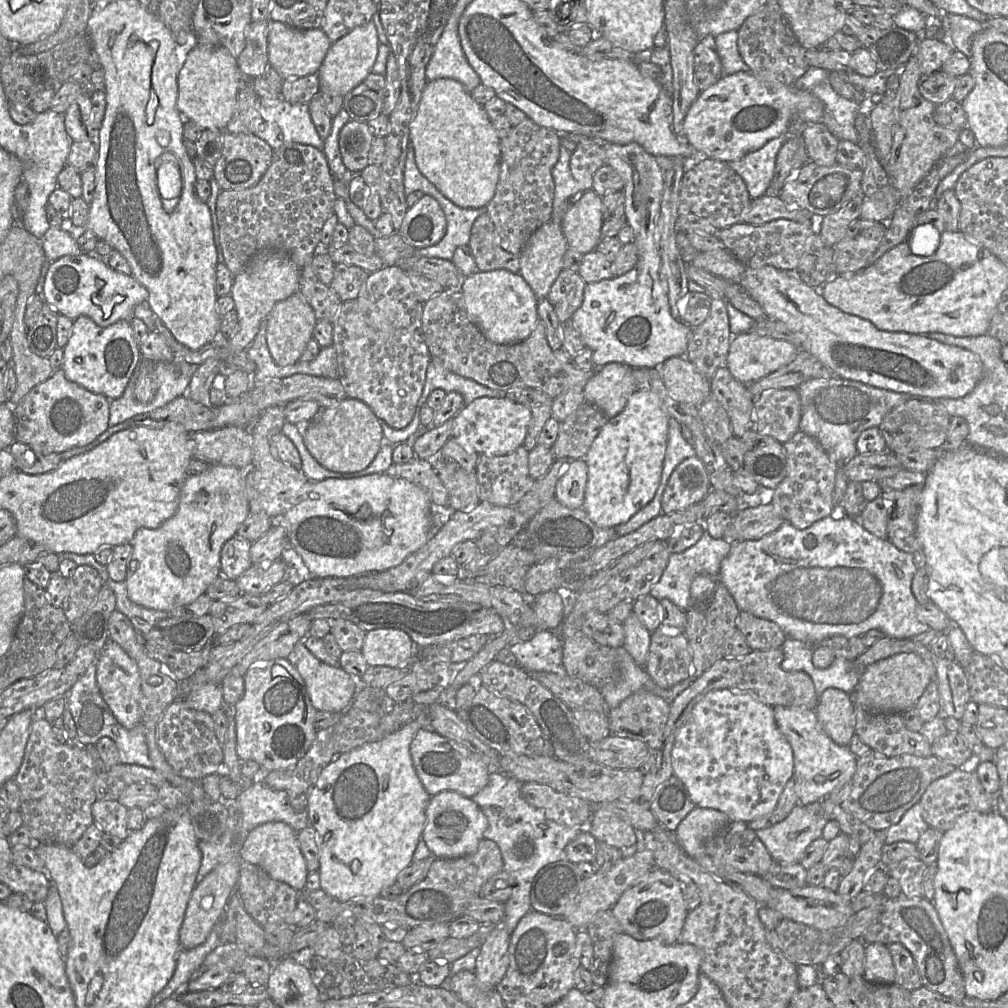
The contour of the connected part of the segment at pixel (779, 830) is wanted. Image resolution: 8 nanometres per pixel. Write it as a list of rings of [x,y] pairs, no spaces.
[[[822,801],[797,804],[790,814],[775,825],[759,829],[756,835],[778,863],[798,863],[810,843],[822,836],[827,823]]]

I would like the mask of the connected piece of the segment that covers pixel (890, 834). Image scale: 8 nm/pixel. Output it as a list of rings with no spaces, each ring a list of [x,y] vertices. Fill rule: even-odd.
[[[918,802],[912,806],[901,820],[886,830],[885,844],[907,841],[916,844],[920,835],[929,828],[922,818],[922,805]]]

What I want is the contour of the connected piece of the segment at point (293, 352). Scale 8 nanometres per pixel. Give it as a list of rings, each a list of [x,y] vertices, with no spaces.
[[[296,292],[278,302],[266,318],[266,322],[266,341],[275,364],[285,367],[298,362],[308,342],[313,338],[313,331],[317,323],[311,305],[299,292]]]

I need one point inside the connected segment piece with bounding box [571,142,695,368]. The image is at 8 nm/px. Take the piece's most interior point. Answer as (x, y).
(627, 319)

